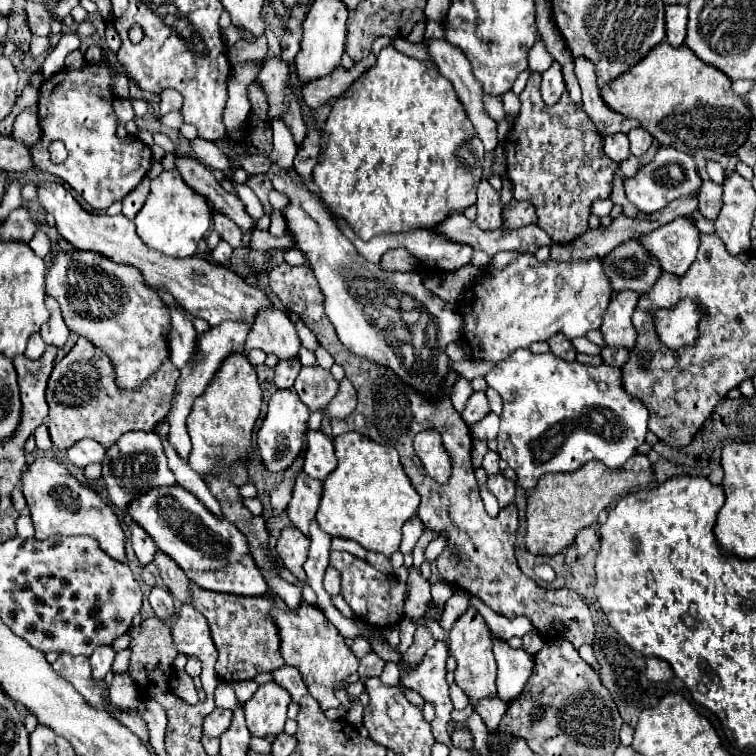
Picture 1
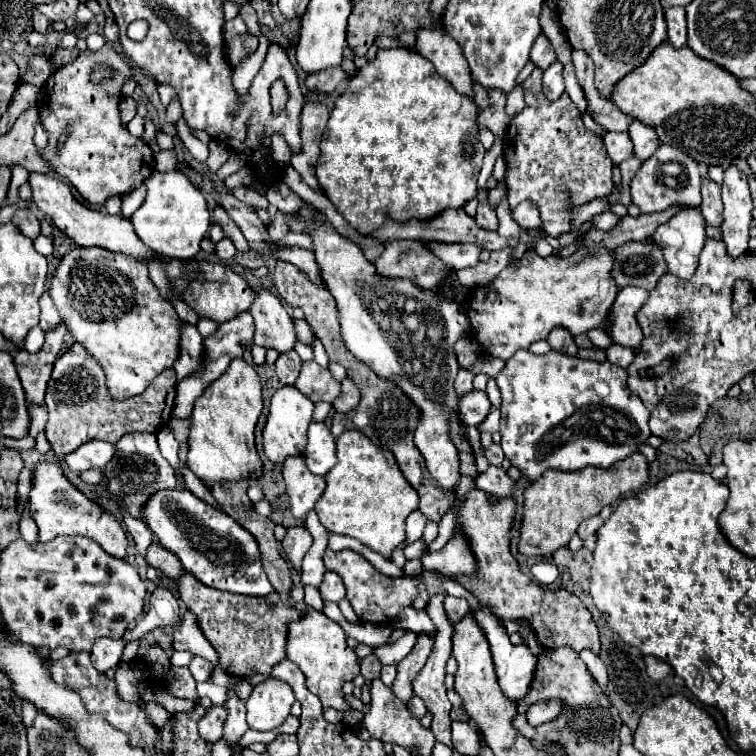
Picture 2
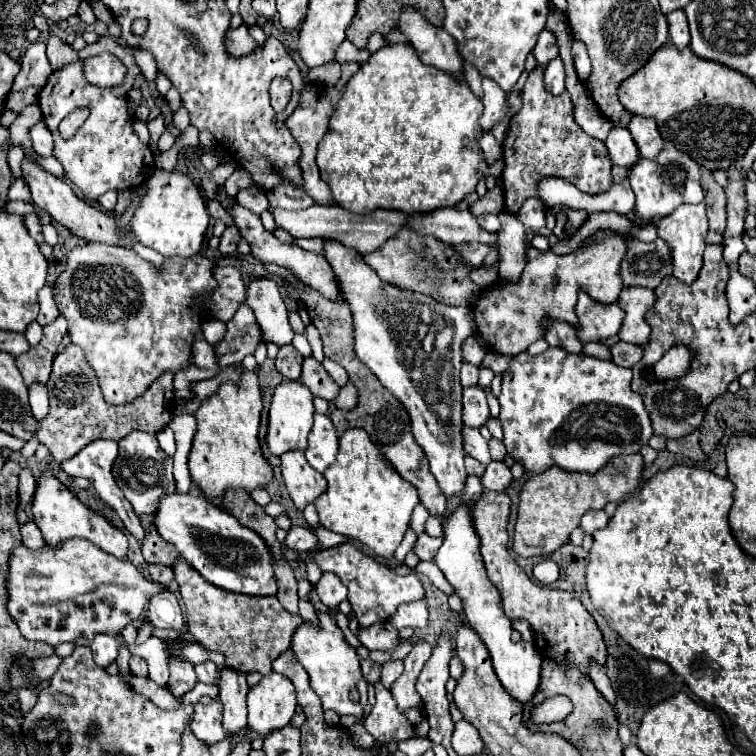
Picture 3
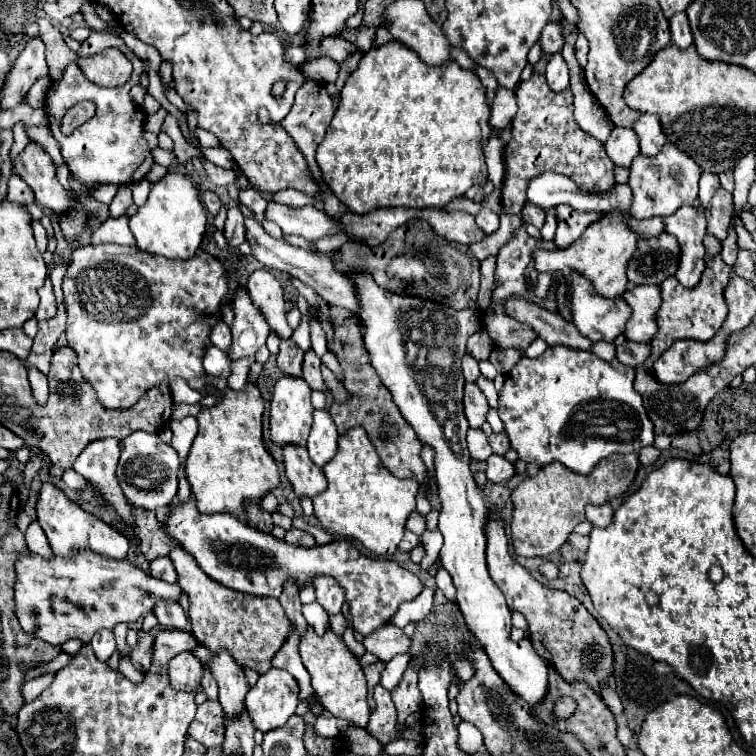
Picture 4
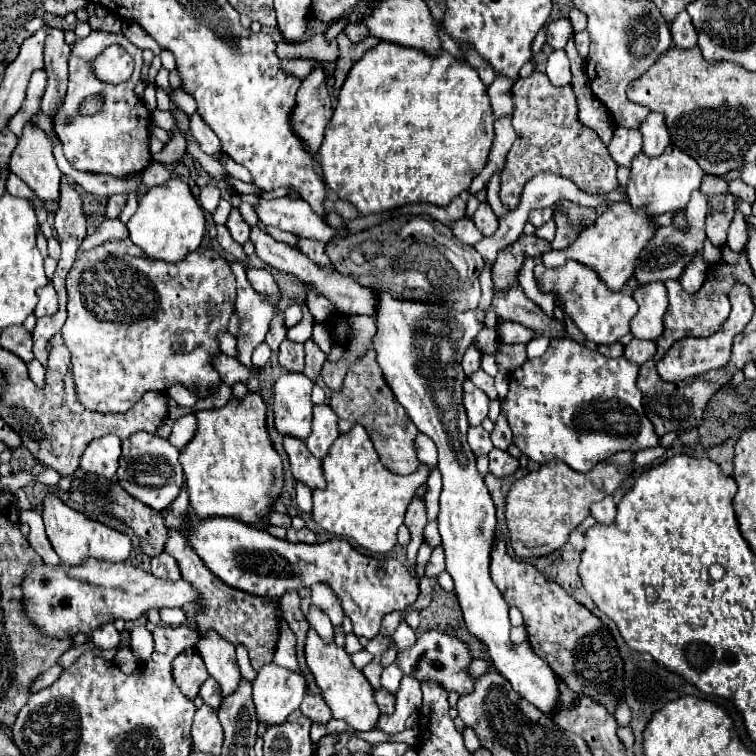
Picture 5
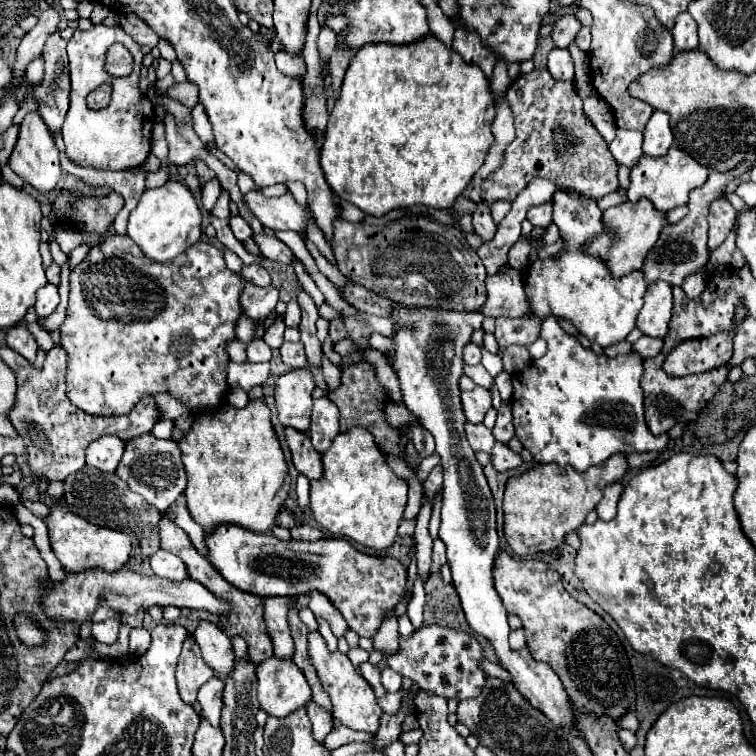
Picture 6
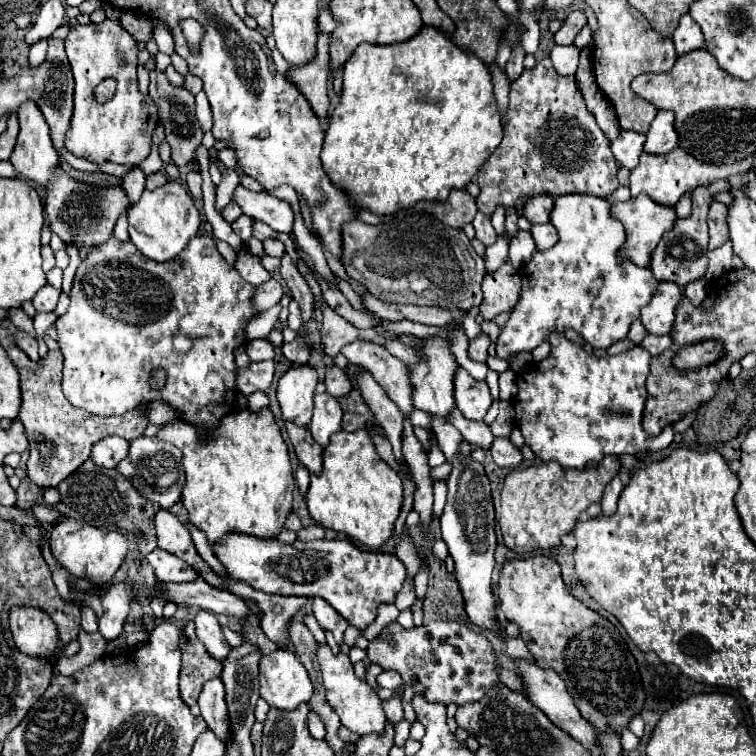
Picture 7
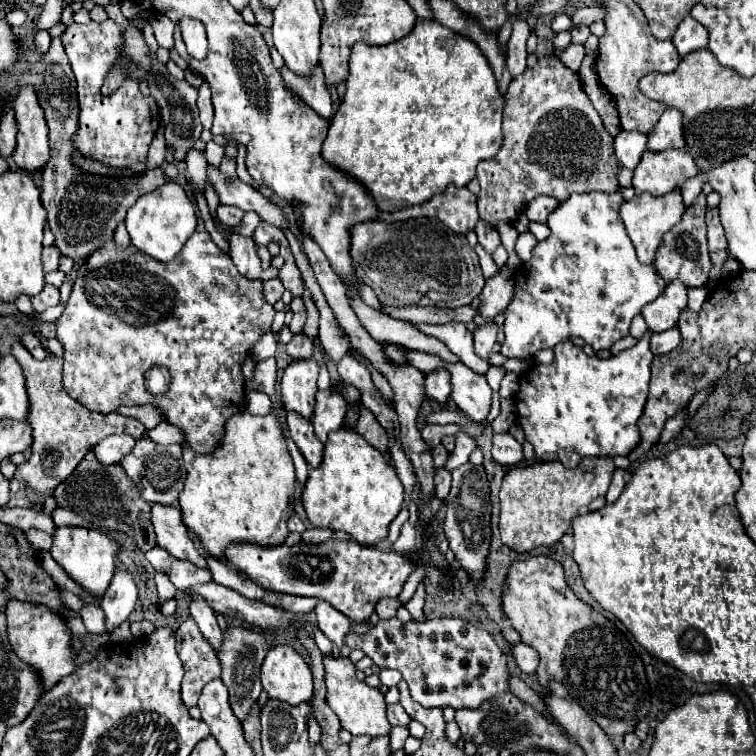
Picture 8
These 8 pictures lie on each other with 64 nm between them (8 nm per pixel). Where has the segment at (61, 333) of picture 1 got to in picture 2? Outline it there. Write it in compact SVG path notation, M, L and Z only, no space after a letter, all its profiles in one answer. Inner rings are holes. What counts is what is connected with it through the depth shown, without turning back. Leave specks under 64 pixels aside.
M44 292L44 296L40 298L40 308L42 308L42 312L40 312L40 328L44 332L48 332L62 320L56 306L52 304L52 298L50 298L48 292Z

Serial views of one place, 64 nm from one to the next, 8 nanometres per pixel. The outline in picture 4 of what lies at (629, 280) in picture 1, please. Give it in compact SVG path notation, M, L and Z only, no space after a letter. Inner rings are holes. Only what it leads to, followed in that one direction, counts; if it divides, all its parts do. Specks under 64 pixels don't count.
M662 232L656 238L640 240L638 250L632 256L630 266L628 266L628 280L632 284L662 284L668 276L676 274L678 260L680 260L680 244L678 244L676 236L672 236L668 232Z

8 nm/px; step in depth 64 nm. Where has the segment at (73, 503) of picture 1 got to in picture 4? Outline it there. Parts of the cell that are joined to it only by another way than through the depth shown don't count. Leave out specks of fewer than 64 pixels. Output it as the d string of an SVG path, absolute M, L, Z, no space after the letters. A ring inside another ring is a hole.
M44 484L40 494L38 494L38 506L36 506L36 516L42 526L42 530L48 536L48 542L54 550L56 556L70 556L72 552L78 552L80 548L88 548L96 554L108 556L108 558L126 558L130 542L124 534L116 532L96 516L84 512L80 506L72 504L62 490L58 490L54 484Z

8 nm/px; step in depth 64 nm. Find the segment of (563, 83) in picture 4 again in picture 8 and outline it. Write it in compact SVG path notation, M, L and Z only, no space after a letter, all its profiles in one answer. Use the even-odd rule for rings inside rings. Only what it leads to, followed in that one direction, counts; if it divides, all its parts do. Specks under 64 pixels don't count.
M570 44L566 50L562 50L560 54L558 54L558 58L570 68L570 70L578 70L580 68L580 64L582 64L582 60L584 60L584 46L582 44Z

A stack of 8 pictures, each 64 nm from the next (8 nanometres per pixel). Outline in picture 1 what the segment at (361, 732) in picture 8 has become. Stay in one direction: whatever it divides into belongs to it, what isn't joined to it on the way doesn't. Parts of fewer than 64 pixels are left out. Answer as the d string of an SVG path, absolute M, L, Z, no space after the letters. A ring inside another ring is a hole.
M302 600L298 610L276 610L272 612L278 628L280 628L280 652L288 666L296 666L308 686L308 692L318 700L322 710L338 708L340 700L334 696L336 684L348 678L358 670L358 658L346 646L344 638L336 630L334 624L326 620L326 616L316 608Z

